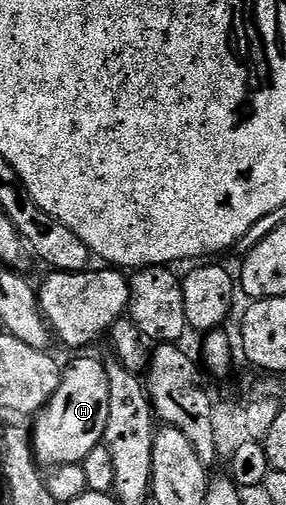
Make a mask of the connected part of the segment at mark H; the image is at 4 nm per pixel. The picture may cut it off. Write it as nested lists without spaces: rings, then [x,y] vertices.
[[[84,357],[76,360],[68,369],[67,367],[61,374],[58,391],[48,401],[47,407],[42,409],[35,418],[36,425],[32,427],[32,449],[36,452],[36,460],[41,466],[44,467],[55,467],[57,465],[78,465],[89,460],[101,448],[103,444],[106,427],[108,427],[108,419],[110,417],[110,389],[108,383],[108,375],[106,371],[105,362],[103,360],[98,361],[92,357]]]

